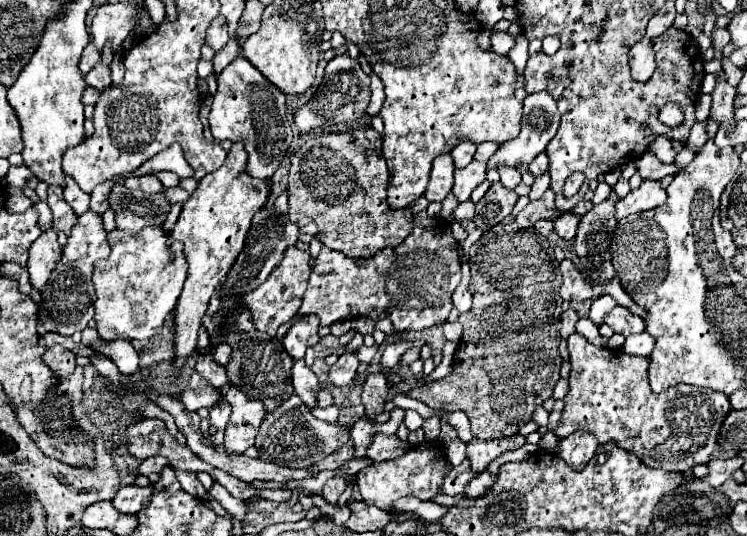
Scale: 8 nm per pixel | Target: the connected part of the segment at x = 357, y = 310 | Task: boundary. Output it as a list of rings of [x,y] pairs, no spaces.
[[[425,210],[415,216],[413,224],[413,232],[399,246],[385,248],[369,260],[351,260],[323,246],[311,270],[297,318],[315,314],[321,326],[357,316],[389,318],[399,332],[443,324],[453,308],[451,294],[461,282],[459,244],[453,238],[451,224],[443,218],[427,216]]]

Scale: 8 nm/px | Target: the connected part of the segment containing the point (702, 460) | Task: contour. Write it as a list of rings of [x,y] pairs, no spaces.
[[[571,334],[569,340],[569,354],[571,354],[571,374],[569,374],[569,392],[563,398],[565,408],[561,420],[555,428],[557,438],[567,438],[575,430],[589,430],[597,436],[599,444],[613,442],[615,446],[635,454],[651,468],[661,468],[667,472],[689,472],[697,464],[709,464],[713,454],[721,452],[719,446],[719,432],[725,416],[731,410],[729,398],[721,392],[699,388],[691,384],[679,384],[665,390],[663,394],[655,394],[647,380],[649,358],[629,356],[625,352],[607,350],[589,344],[581,334]]]

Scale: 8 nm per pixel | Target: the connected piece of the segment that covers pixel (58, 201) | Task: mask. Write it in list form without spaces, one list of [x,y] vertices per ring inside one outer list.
[[[49,186],[47,204],[53,212],[53,230],[63,230],[69,236],[71,228],[77,224],[77,214],[69,208],[69,204],[65,204],[61,186]]]

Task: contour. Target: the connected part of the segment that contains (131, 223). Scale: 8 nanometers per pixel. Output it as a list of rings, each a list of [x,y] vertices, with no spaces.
[[[117,184],[111,192],[111,210],[117,216],[117,228],[139,232],[145,226],[163,226],[171,202],[165,194],[145,194],[141,190],[127,190],[123,184]]]

